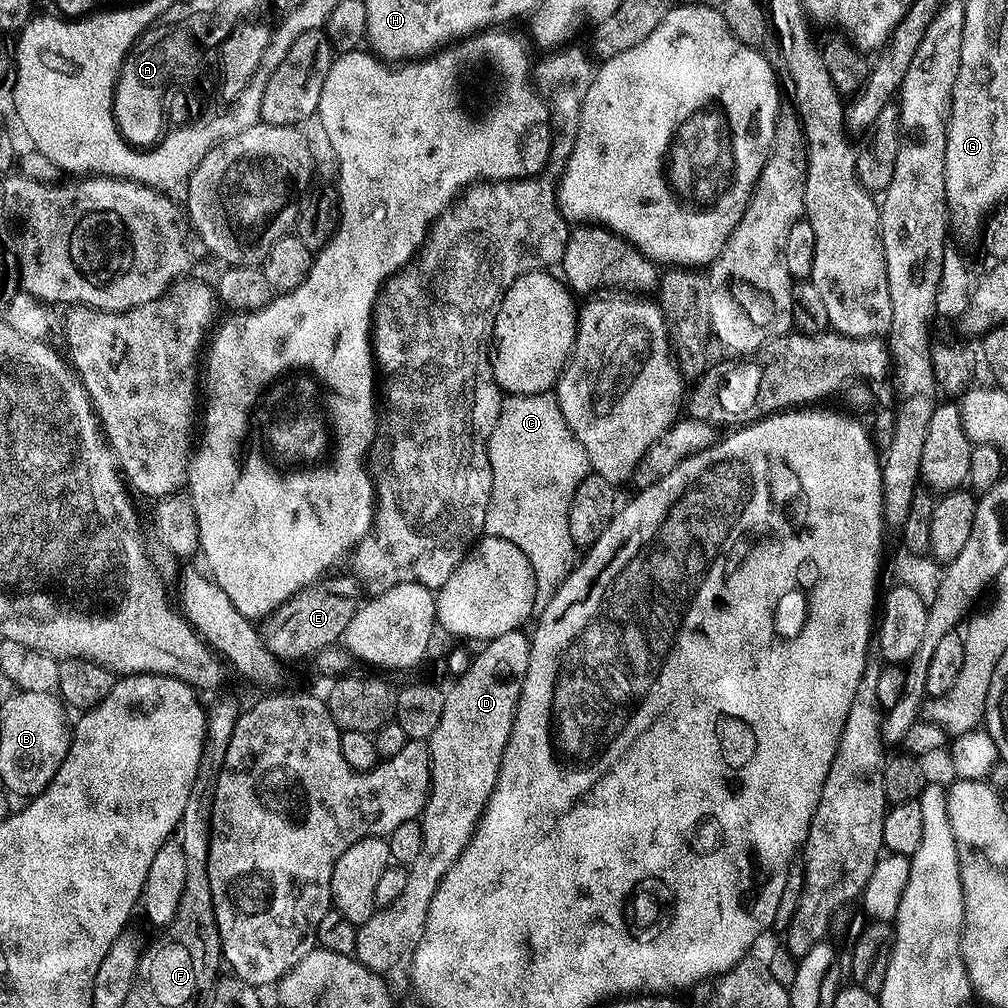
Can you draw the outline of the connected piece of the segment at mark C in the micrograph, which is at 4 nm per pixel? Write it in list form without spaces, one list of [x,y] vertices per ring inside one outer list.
[[[549,390],[525,396],[508,394],[501,399],[498,422],[488,439],[488,457],[492,493],[490,506],[486,510],[484,532],[514,543],[529,560],[535,584],[533,613],[539,614],[546,610],[558,586],[562,586],[578,563],[578,549],[570,538],[570,502],[574,498],[574,490],[578,490],[580,483],[590,474],[586,450],[582,450],[582,442],[574,438],[566,418],[562,418],[562,406],[558,406],[555,391]]]

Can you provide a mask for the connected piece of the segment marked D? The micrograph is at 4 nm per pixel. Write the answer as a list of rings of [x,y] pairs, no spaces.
[[[520,630],[501,634],[487,641],[481,647],[484,649],[469,659],[468,668],[455,677],[456,685],[447,689],[438,730],[434,730],[434,734],[426,742],[432,782],[428,785],[428,800],[424,804],[424,811],[418,817],[422,826],[422,854],[418,854],[418,862],[408,868],[408,885],[402,898],[398,898],[398,902],[390,908],[377,910],[356,929],[354,955],[371,972],[388,974],[404,955],[409,955],[408,947],[411,944],[416,946],[423,941],[426,918],[430,914],[430,902],[434,902],[434,894],[440,883],[455,866],[456,860],[464,853],[472,835],[476,833],[476,826],[484,815],[484,807],[487,806],[490,794],[498,782],[502,754],[508,745],[510,730],[518,710],[518,700],[522,694],[522,682],[526,682],[526,666],[530,666],[531,645],[531,639]]]

